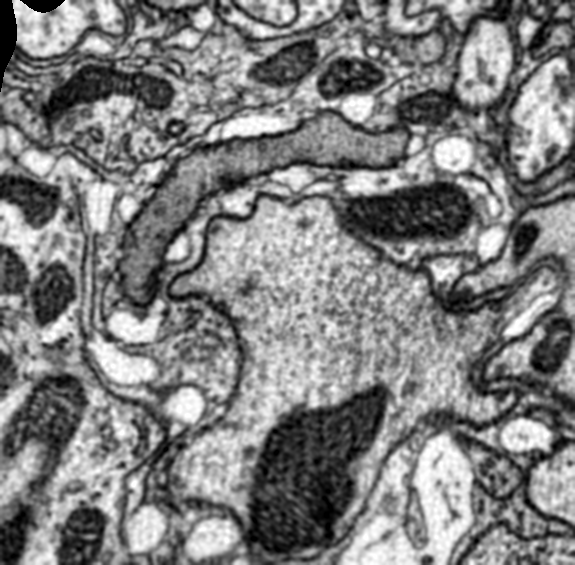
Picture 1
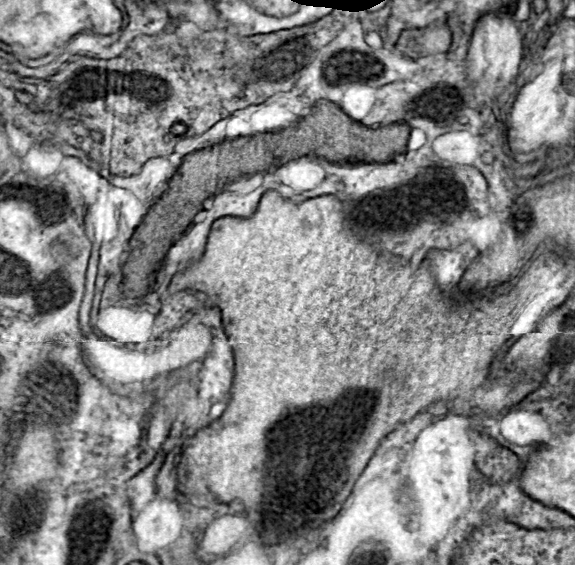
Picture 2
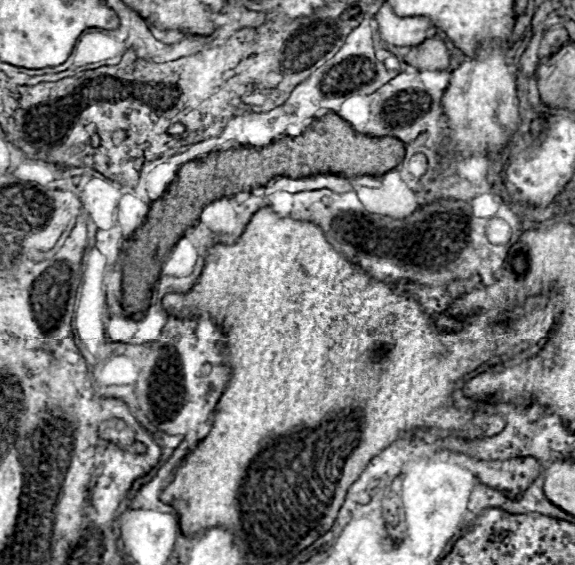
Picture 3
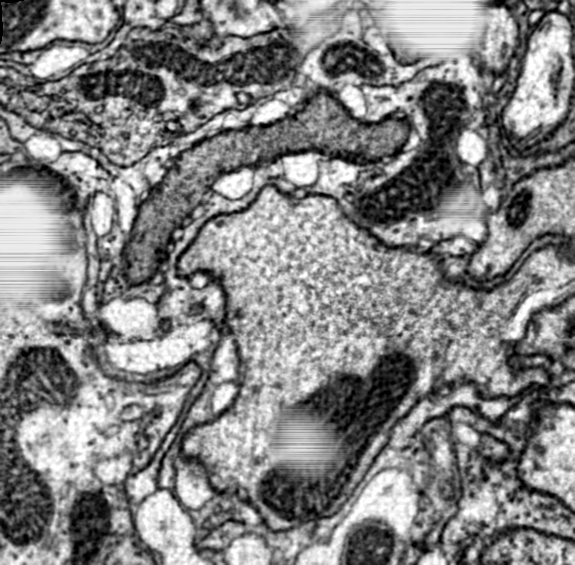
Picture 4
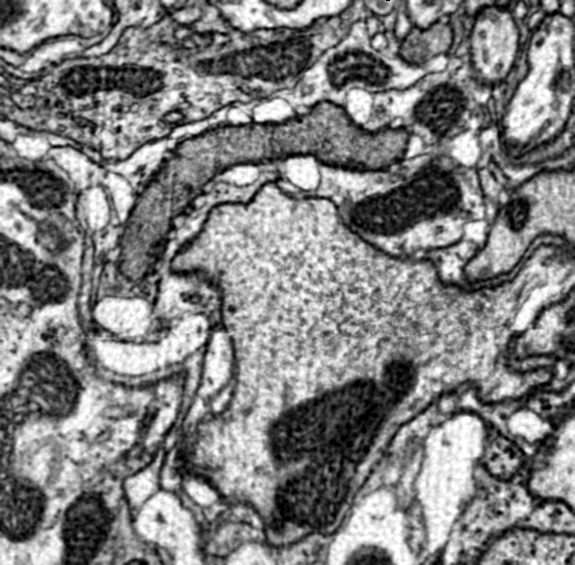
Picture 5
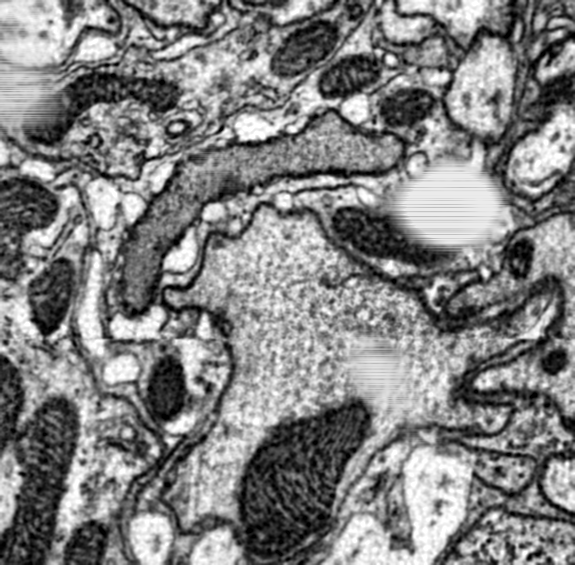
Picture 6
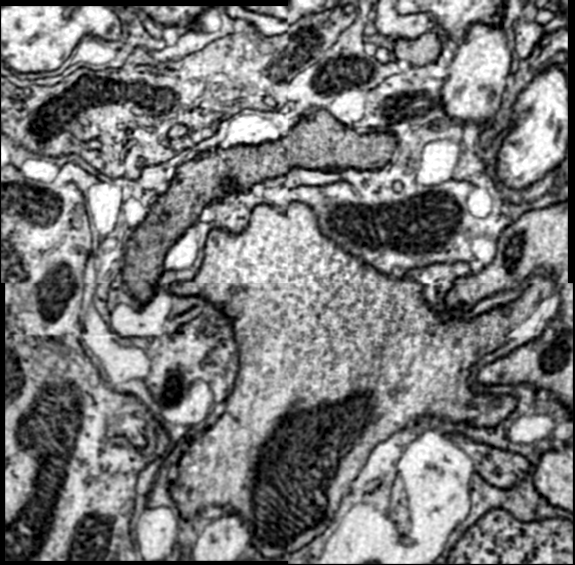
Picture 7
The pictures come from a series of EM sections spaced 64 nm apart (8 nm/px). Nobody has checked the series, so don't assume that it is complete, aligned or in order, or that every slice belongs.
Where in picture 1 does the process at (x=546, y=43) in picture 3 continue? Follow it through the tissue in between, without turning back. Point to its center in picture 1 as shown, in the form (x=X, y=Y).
(x=561, y=15)

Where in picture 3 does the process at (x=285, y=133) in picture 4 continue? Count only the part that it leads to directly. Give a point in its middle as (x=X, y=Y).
(x=332, y=147)

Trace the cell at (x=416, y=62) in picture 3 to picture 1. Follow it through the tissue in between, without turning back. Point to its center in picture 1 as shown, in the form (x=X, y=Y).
(x=429, y=50)

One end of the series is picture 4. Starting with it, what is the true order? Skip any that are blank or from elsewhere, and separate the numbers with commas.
4, 5, 2, 1, 7, 6, 3

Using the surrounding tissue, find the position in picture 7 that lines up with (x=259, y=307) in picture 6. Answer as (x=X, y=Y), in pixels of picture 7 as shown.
(x=263, y=303)

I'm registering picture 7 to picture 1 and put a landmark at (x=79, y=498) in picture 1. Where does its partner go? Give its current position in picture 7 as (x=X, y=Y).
(x=87, y=496)

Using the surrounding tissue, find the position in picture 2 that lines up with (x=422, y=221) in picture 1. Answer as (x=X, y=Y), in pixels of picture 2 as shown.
(x=421, y=220)

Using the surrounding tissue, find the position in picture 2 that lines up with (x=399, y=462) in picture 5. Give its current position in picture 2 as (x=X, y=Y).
(x=397, y=453)

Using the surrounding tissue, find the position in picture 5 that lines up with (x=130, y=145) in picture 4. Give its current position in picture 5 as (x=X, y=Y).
(x=124, y=137)

